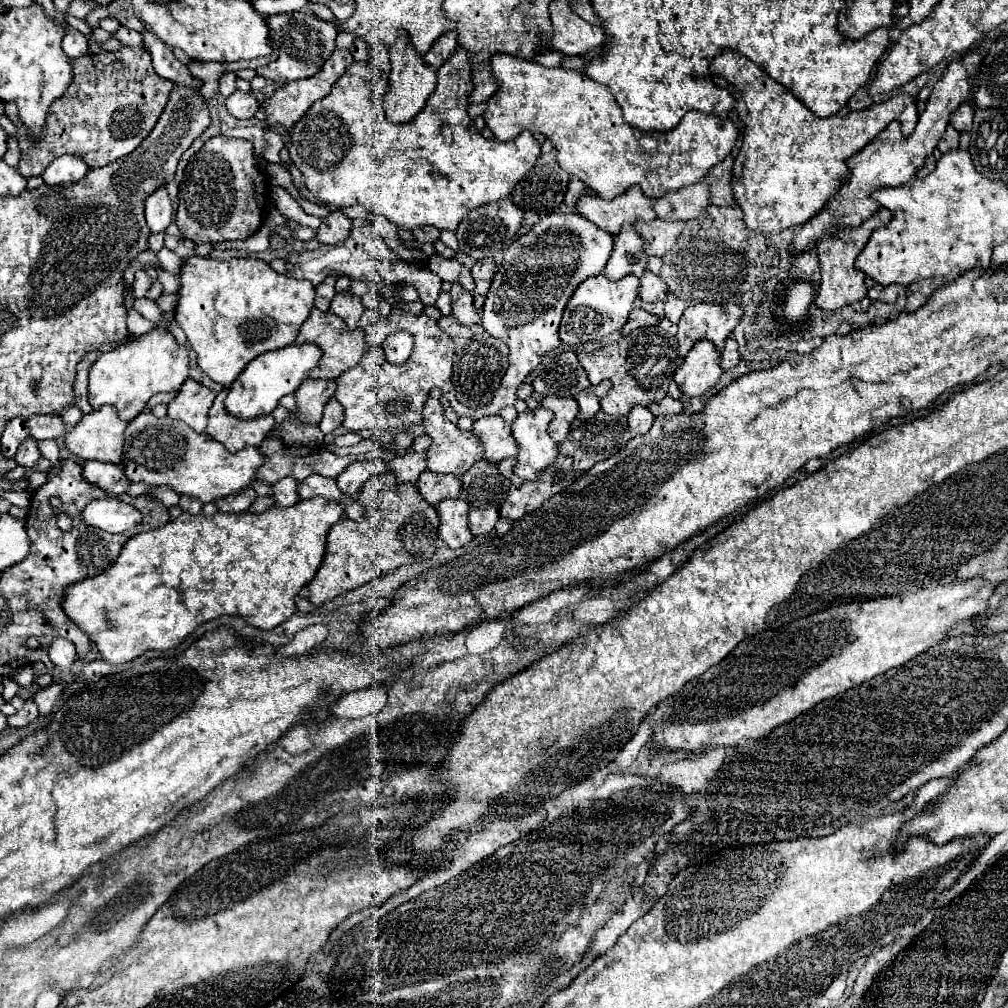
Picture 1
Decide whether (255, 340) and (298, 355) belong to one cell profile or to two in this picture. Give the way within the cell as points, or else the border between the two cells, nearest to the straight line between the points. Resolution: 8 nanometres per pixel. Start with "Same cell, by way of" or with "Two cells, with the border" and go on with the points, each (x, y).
Two cells, with the border (228, 389), (236, 381), (237, 376), (249, 365), (249, 362), (261, 357), (261, 354), (277, 351), (295, 343)

